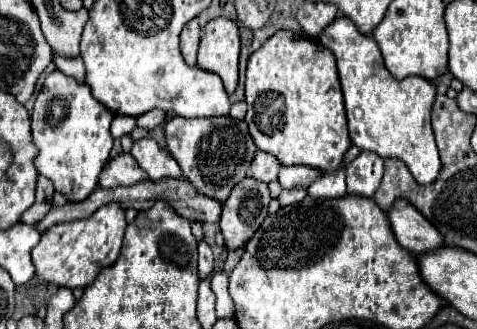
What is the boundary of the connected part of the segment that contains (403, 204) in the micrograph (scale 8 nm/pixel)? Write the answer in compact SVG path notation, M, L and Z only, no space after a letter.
M405 199L395 201L389 211L389 221L399 245L415 255L431 253L443 245L439 231Z

